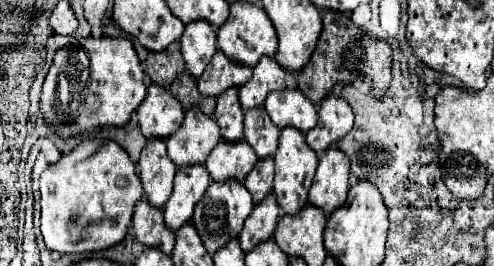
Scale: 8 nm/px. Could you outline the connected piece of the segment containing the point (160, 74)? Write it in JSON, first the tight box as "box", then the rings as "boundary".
{"box":[145,43,185,87],"boundary":[[[171,43],[165,51],[151,51],[145,61],[145,73],[151,77],[153,83],[169,87],[177,75],[185,71],[183,55],[181,55],[181,43]]]}

